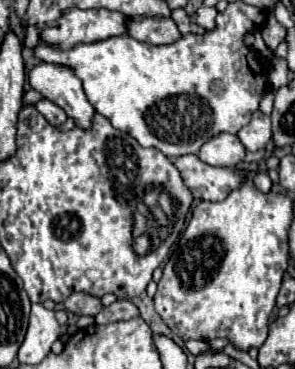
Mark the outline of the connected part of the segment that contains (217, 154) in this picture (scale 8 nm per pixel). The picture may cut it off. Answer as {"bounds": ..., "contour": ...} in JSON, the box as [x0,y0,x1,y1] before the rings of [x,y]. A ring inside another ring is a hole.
{"bounds":[198,134,246,168],"contour":[[[220,134],[210,142],[206,142],[198,152],[200,160],[204,160],[206,164],[230,168],[238,166],[244,160],[244,154],[246,148],[242,148],[242,142],[238,140],[236,134]]]}

